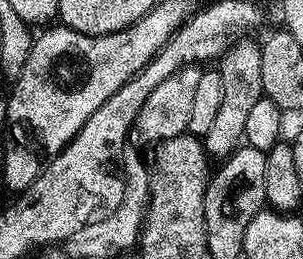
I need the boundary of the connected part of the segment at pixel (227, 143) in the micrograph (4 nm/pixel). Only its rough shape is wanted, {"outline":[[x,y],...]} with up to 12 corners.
{"outline":[[236,39],[218,61],[221,106],[203,135],[210,157],[240,147],[264,96],[261,47]]}

